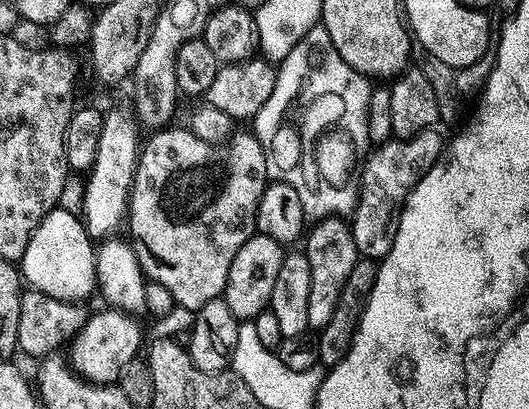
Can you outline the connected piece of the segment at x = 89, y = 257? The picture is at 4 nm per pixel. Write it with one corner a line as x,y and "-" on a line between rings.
59,206
47,212
44,220
34,230
34,234
26,246
26,254
22,261
22,276
25,281
28,280
33,289
42,294
50,294
50,298
59,300
71,300
73,302
84,302
89,298
91,292
97,291
96,282
96,255
97,249
92,248
94,244
93,237
89,236
88,229
85,227
83,219
74,213
68,213

